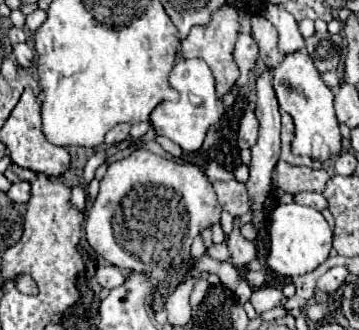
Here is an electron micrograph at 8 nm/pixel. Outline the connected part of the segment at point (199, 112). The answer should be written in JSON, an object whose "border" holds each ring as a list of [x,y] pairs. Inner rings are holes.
{"border":[[[180,55],[170,72],[170,86],[180,94],[176,102],[160,102],[150,114],[150,126],[156,130],[158,136],[166,136],[176,142],[184,152],[196,152],[206,138],[210,126],[220,120],[220,102],[214,90],[214,76],[208,64],[200,58],[184,59]]]}

